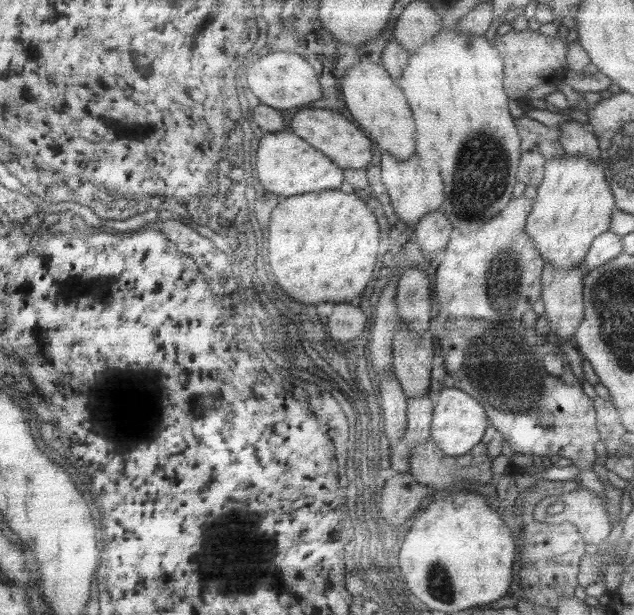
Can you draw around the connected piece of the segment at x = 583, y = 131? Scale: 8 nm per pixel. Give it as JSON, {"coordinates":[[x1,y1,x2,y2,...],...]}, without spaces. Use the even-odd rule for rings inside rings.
{"coordinates":[[571,119,560,125,559,146,565,152,565,156,588,157,594,163,599,162,597,144,589,127]]}

